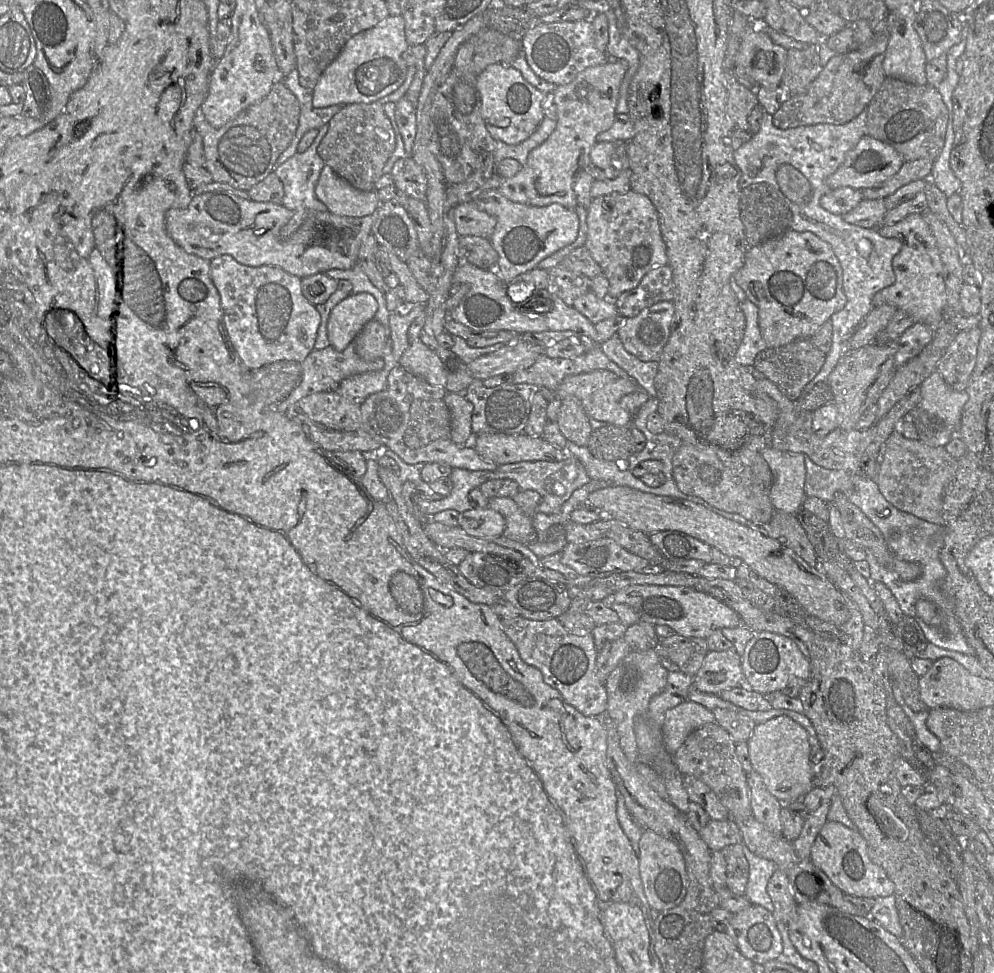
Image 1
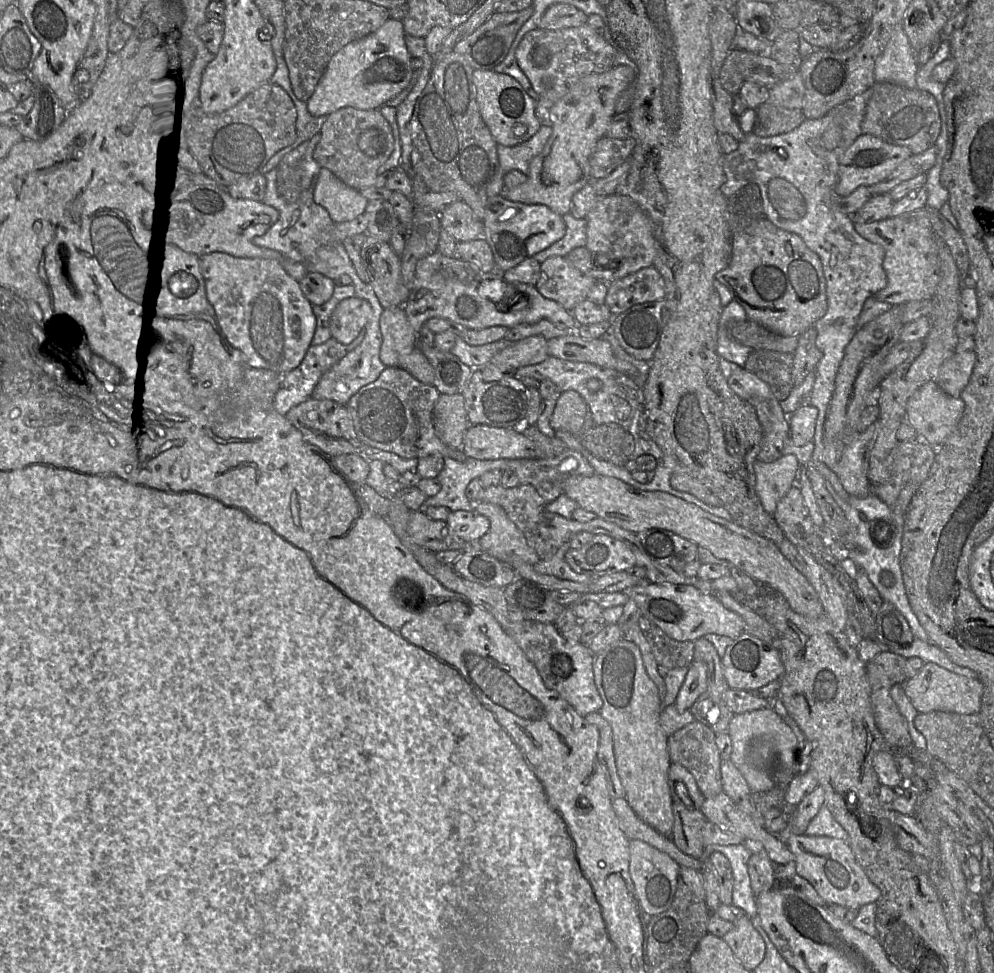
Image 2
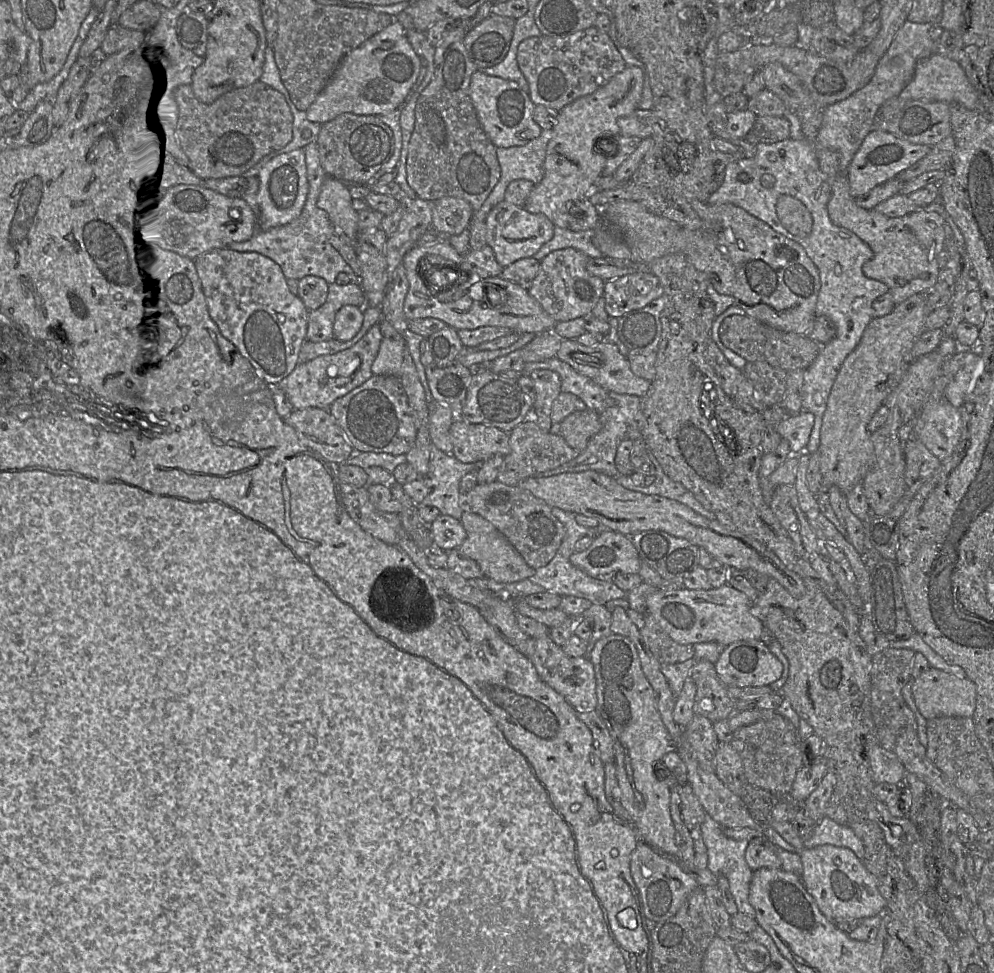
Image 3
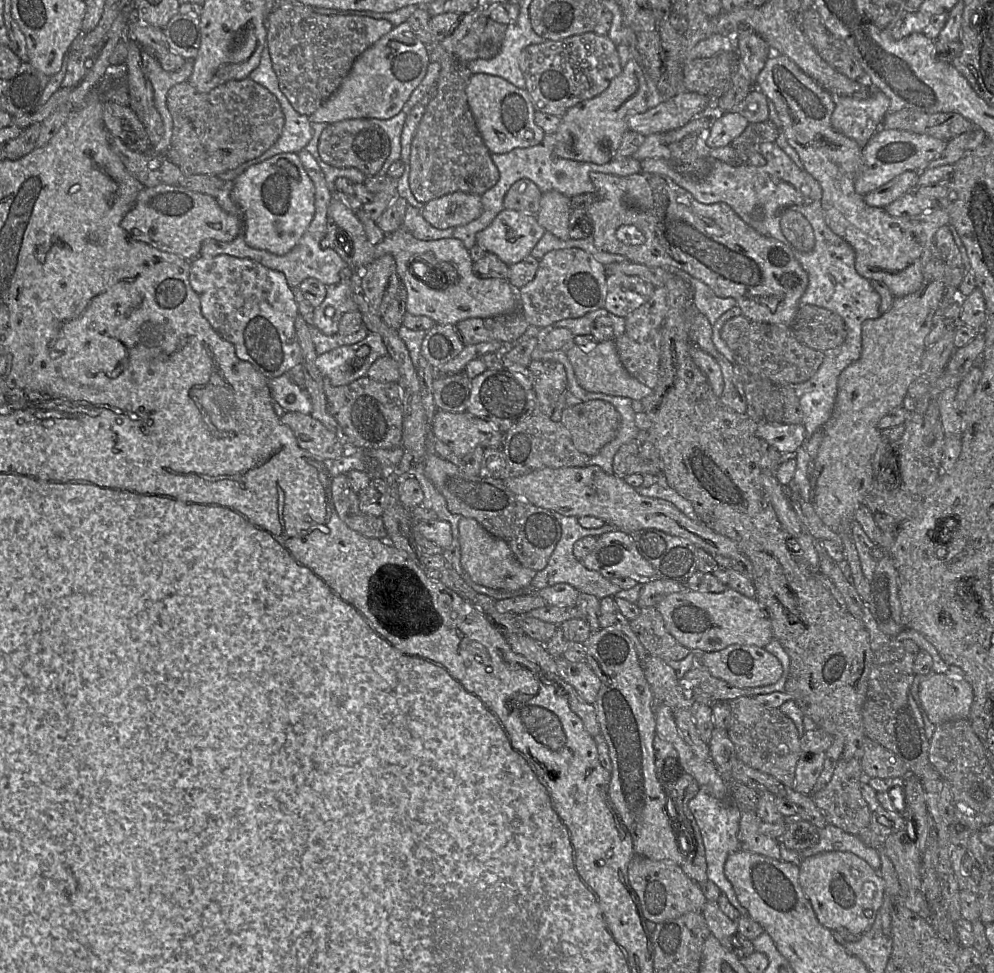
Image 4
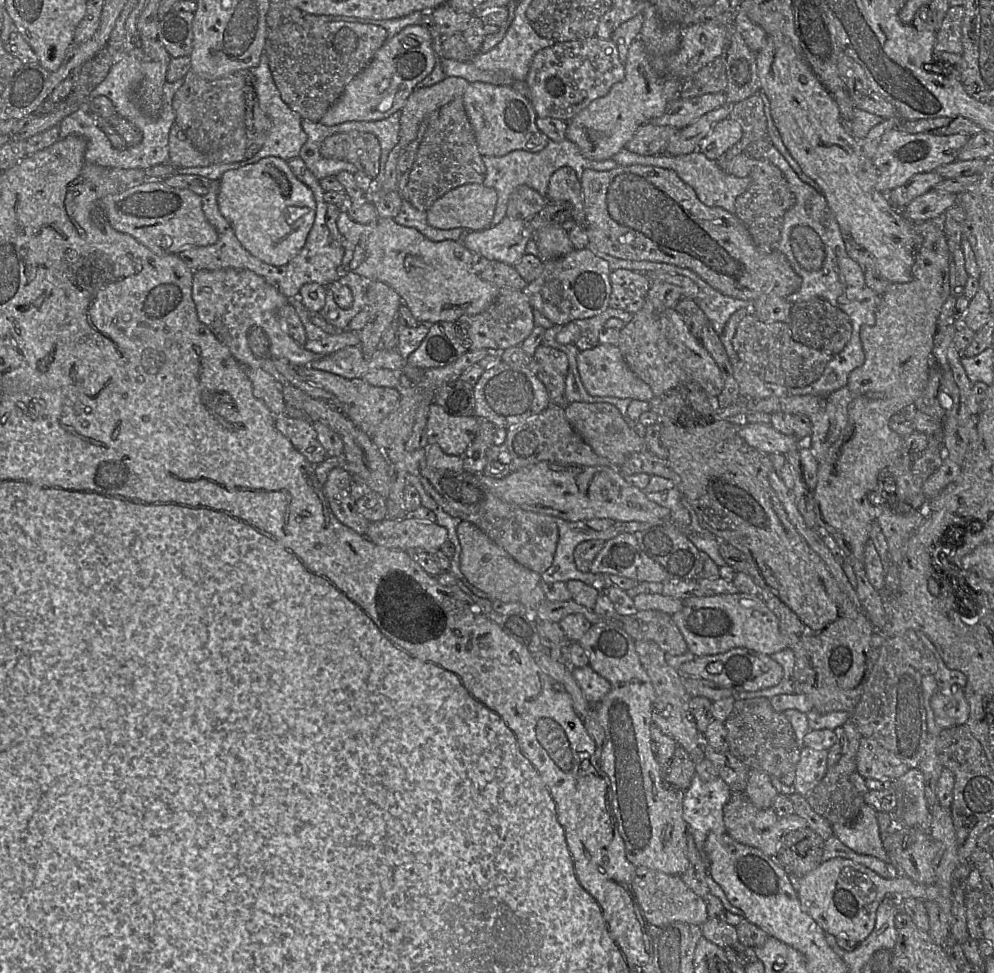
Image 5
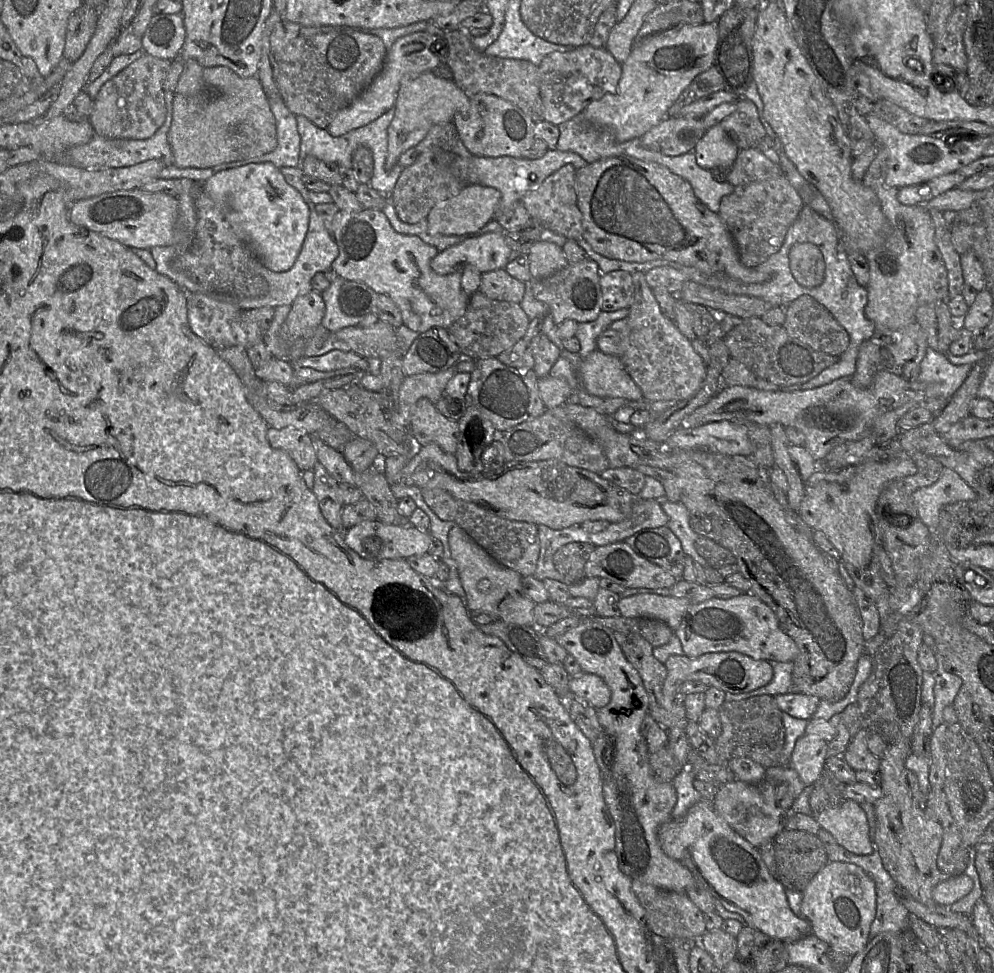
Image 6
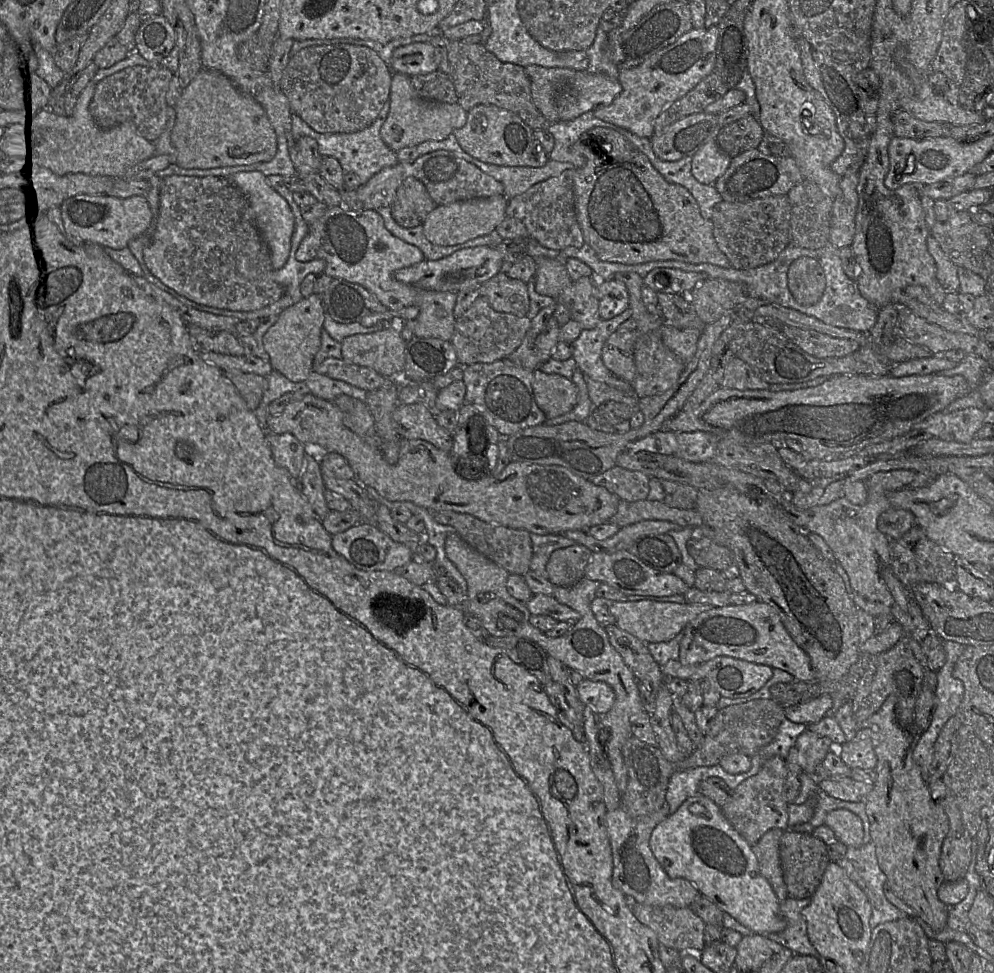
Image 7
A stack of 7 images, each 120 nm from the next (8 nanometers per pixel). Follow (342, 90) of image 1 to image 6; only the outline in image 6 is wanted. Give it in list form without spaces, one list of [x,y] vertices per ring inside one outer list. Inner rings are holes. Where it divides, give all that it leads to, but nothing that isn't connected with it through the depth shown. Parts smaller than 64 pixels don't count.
[[[426,31],[415,32],[398,38],[390,49],[387,50],[386,48],[386,58],[380,73],[348,107],[337,113],[326,128],[328,133],[338,137],[350,130],[367,125],[389,109],[394,108],[403,77],[416,77],[427,72],[433,72],[440,65],[434,48],[436,51],[433,37]]]

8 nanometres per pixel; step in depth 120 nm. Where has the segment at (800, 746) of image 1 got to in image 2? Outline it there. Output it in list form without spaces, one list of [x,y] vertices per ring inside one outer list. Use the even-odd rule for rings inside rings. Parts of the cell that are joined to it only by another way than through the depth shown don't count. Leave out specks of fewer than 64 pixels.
[[[773,708],[734,714],[729,723],[728,734],[733,745],[730,760],[740,769],[753,792],[769,791],[776,786],[771,773],[776,759],[786,765],[794,765],[794,761],[801,763],[796,734]]]

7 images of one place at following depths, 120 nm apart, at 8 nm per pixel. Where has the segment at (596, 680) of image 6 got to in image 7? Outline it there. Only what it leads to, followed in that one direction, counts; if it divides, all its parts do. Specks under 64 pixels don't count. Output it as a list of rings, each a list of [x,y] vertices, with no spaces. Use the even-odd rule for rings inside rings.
[[[583,679],[576,686],[576,691],[580,701],[598,715],[606,714],[616,699],[613,688],[603,681]]]

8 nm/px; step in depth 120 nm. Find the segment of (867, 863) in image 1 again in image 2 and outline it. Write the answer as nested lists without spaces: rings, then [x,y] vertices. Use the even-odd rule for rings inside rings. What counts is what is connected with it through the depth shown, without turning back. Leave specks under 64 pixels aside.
[[[803,834],[788,837],[787,845],[796,858],[797,872],[815,887],[826,902],[859,909],[880,899],[881,890],[857,863],[848,842],[829,836]]]

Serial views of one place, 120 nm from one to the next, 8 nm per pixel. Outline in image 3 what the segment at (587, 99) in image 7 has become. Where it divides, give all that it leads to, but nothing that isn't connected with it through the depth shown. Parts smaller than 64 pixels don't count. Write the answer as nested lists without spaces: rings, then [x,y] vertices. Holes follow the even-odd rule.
[[[595,26],[563,36],[529,37],[518,46],[517,63],[529,84],[529,96],[534,105],[543,105],[554,112],[560,111],[579,97],[593,93],[626,67],[609,35]]]

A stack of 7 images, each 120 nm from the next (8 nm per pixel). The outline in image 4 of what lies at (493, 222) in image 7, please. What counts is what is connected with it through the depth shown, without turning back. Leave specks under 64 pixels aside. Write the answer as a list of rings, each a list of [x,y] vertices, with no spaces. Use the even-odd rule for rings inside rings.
[[[460,191],[453,192],[429,201],[421,211],[425,220],[433,227],[455,228],[481,215],[481,196]]]

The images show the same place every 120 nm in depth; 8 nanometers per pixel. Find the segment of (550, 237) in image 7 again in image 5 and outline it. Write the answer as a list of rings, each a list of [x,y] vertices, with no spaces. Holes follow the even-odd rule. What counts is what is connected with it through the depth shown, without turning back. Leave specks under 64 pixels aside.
[[[561,167],[552,174],[545,198],[547,202],[569,202],[572,205],[573,222],[576,225],[585,227],[583,191],[572,168]]]

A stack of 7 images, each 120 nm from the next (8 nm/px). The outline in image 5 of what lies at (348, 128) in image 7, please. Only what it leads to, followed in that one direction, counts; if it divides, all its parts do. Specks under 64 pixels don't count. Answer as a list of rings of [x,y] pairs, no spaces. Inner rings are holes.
[[[288,20],[278,28],[268,30],[264,54],[268,57],[269,67],[282,100],[302,119],[319,122],[325,112],[342,95],[351,80],[371,62],[387,39],[387,31],[374,24]]]

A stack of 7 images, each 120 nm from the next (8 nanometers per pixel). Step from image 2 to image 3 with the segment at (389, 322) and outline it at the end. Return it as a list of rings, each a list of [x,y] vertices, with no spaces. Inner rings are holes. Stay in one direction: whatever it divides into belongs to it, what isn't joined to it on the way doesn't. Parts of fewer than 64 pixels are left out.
[[[384,337],[371,367],[372,373],[374,375],[392,375],[400,378],[405,348],[405,339]]]

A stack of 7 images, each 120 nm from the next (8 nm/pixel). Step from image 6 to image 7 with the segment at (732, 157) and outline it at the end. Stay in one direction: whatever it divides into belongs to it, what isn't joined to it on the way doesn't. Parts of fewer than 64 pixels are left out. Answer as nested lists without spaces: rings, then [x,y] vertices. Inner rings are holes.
[[[716,140],[710,141],[692,156],[692,175],[702,184],[712,185],[728,169],[731,159]]]

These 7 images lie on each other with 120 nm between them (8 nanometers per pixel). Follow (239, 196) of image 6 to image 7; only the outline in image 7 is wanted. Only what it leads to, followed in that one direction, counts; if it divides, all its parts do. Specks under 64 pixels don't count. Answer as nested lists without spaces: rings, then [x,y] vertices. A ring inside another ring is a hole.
[[[259,171],[238,172],[227,178],[246,196],[254,222],[265,241],[273,269],[285,265],[291,249],[291,238],[295,227],[295,218],[288,202],[266,181]]]

